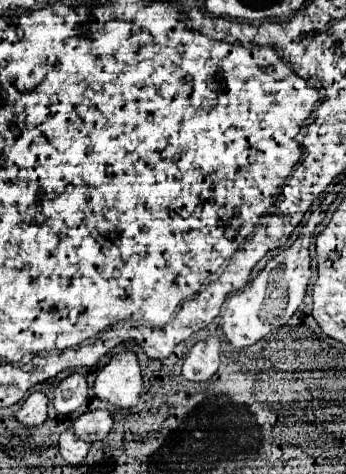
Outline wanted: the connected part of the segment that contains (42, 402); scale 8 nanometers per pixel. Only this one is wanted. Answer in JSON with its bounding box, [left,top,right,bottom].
[16,392,48,426]

